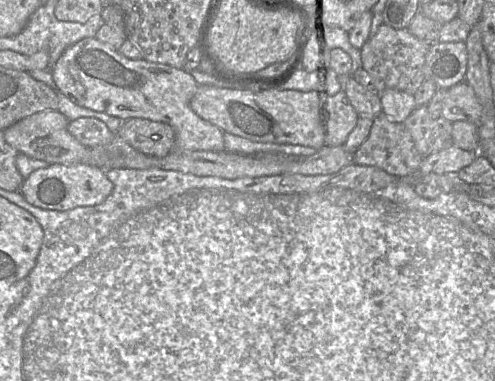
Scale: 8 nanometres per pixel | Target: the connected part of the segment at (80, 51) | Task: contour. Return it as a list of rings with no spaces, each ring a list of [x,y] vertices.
[[[87,37],[66,48],[51,69],[51,73],[59,91],[79,106],[104,112],[121,120],[145,118],[168,123],[175,130],[175,150],[225,150],[224,132],[218,126],[202,119],[190,107],[190,100],[196,93],[199,84],[192,74],[184,69],[145,59],[130,59],[96,37]]]

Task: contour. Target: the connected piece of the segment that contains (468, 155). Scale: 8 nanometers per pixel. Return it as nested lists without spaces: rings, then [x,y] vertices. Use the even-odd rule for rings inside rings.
[[[452,145],[423,158],[420,173],[457,174],[470,165],[479,151],[469,151]]]

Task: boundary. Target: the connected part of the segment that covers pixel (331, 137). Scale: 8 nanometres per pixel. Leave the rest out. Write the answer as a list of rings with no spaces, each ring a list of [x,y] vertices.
[[[345,91],[329,95],[318,92],[323,109],[325,145],[343,145],[356,127],[359,115],[350,103]]]

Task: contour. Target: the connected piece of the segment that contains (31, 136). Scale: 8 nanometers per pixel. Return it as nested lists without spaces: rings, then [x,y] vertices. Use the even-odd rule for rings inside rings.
[[[46,110],[21,119],[3,131],[8,144],[20,154],[48,164],[90,164],[90,148],[81,144],[68,131],[69,120],[58,110]]]

